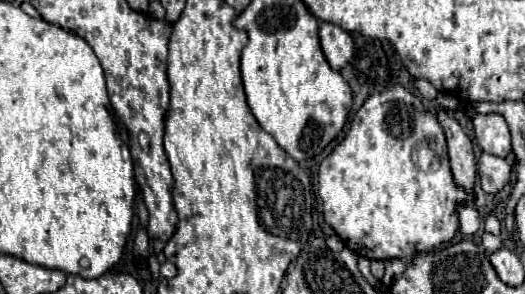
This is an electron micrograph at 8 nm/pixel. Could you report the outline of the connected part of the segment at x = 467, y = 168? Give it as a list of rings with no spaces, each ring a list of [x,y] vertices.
[[[446,110],[438,112],[438,122],[444,128],[446,140],[448,140],[448,156],[450,156],[450,168],[454,184],[468,192],[470,198],[474,198],[474,184],[476,184],[476,156],[472,150],[472,142],[466,136],[466,132],[460,128],[454,116],[450,116]]]

